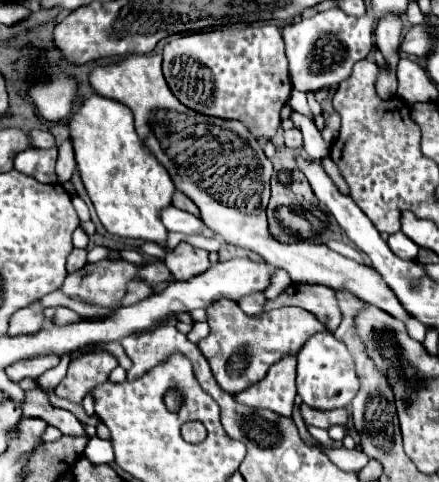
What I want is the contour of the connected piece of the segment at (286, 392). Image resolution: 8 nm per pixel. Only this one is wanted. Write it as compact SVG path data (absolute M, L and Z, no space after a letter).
M295 354L283 356L269 368L263 382L257 382L251 388L235 394L235 400L251 408L269 408L279 416L291 418L297 396L295 364L297 364Z

